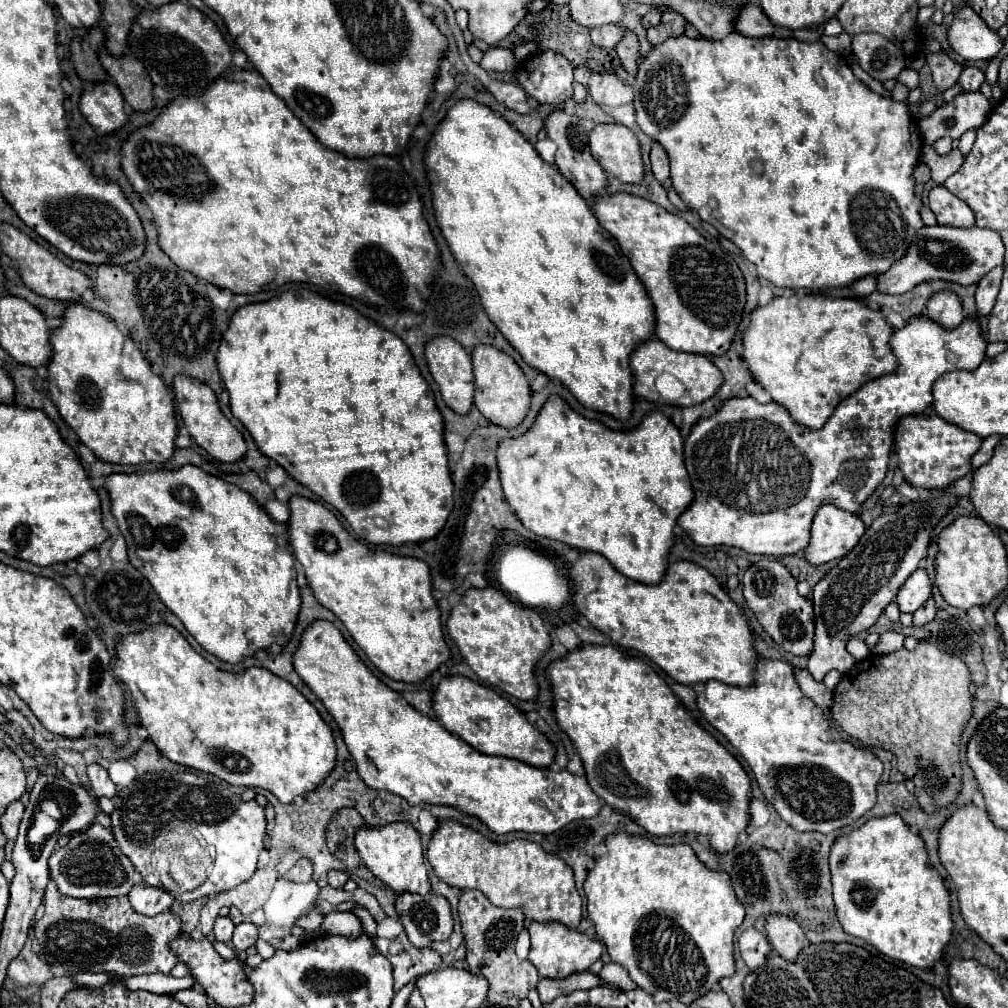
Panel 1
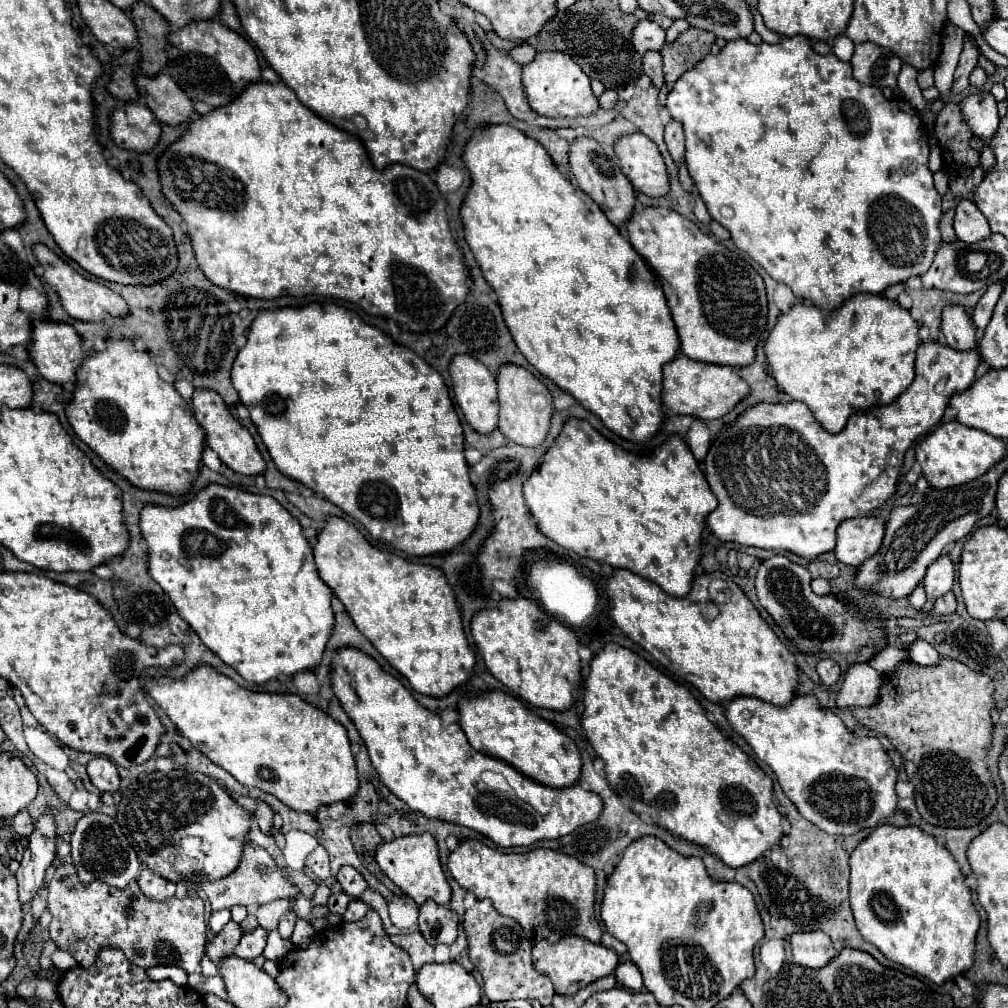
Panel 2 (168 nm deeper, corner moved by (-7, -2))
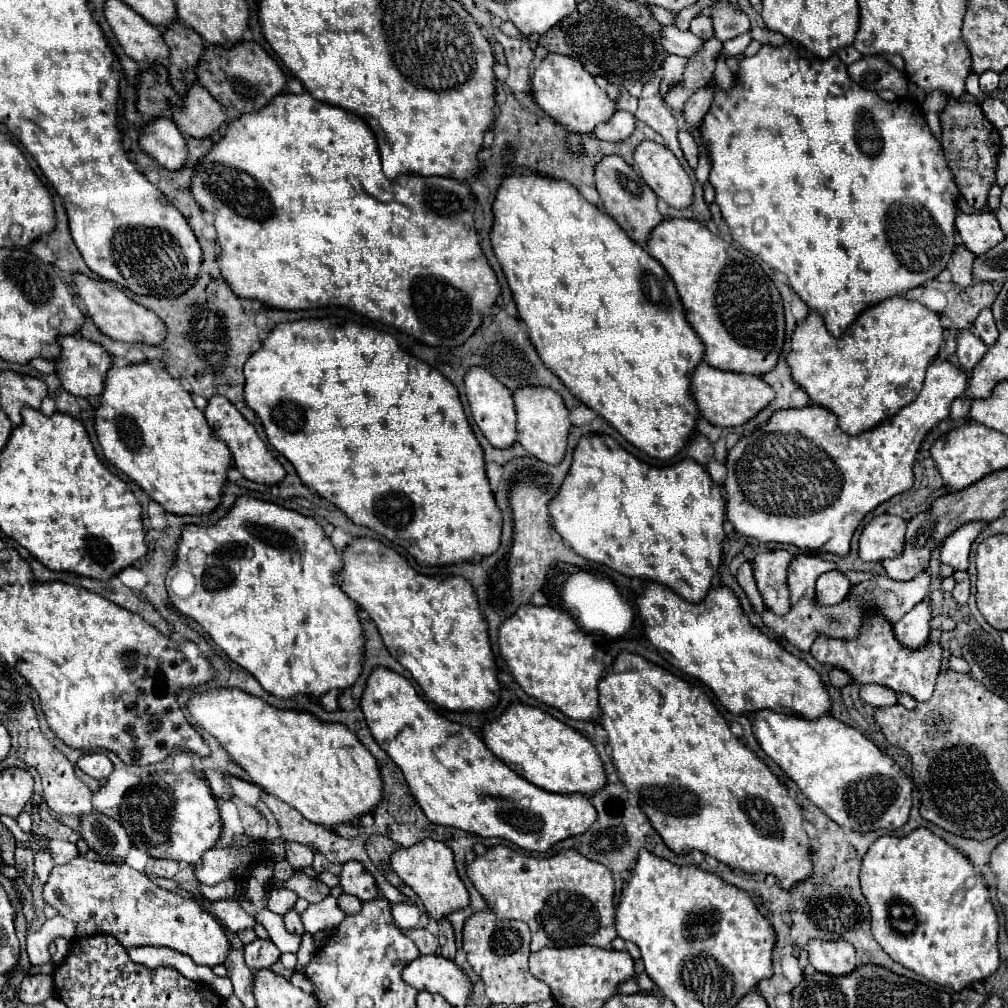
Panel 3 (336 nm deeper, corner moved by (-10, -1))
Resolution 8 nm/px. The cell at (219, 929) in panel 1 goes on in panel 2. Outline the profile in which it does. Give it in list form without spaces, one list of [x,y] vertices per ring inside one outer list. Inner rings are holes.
[[[229,921],[223,931],[207,945],[207,957],[213,961],[213,963],[219,963],[223,961],[227,955],[233,953],[233,949],[239,945],[241,941],[241,927],[235,923],[235,921]]]

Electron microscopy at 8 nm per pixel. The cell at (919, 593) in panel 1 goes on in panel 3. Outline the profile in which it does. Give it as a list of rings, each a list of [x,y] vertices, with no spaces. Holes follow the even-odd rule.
[[[970,522],[962,528],[958,528],[954,534],[946,538],[940,550],[940,564],[950,566],[954,572],[956,570],[966,570],[968,568],[968,554],[970,554],[970,544],[978,536],[978,532],[984,528],[980,522]]]

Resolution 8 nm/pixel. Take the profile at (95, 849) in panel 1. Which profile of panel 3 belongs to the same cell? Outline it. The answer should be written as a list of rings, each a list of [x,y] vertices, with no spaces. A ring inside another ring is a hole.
[[[100,812],[82,814],[78,834],[88,848],[98,854],[100,862],[108,862],[108,858],[112,858],[116,864],[120,864],[132,850],[130,838],[122,824]]]

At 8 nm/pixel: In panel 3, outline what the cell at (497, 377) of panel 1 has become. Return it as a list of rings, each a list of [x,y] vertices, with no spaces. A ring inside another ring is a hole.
[[[518,388],[518,392],[514,392],[514,404],[518,418],[518,442],[524,446],[528,454],[536,456],[538,460],[546,464],[558,464],[566,452],[566,436],[572,426],[562,398],[550,388]]]

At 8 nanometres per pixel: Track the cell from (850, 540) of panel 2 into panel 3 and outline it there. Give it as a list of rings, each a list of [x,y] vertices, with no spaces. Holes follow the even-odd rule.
[[[890,514],[874,516],[858,538],[858,556],[864,562],[896,558],[902,552],[906,520]]]

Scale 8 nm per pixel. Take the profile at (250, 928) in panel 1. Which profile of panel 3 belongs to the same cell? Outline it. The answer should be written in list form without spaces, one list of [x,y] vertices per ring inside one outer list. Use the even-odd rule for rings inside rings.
[[[256,938],[254,942],[244,946],[244,958],[246,958],[246,966],[250,970],[270,968],[274,962],[278,962],[278,956],[280,956],[280,952],[270,940]]]

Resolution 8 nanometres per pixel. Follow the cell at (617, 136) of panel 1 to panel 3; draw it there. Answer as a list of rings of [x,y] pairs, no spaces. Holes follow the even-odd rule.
[[[656,142],[638,144],[634,152],[634,168],[668,206],[686,208],[692,204],[692,182],[666,146]]]

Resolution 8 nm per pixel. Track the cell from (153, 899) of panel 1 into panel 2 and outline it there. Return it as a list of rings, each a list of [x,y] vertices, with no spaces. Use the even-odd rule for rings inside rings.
[[[143,869],[139,873],[137,881],[139,881],[139,887],[143,889],[143,893],[147,893],[147,897],[151,897],[151,899],[161,901],[161,899],[175,895],[175,883],[163,879],[161,875],[153,873],[151,869]]]

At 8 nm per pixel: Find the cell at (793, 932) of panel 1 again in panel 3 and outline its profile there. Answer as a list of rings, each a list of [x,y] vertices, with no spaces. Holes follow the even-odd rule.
[[[810,940],[806,946],[806,952],[808,952],[808,962],[818,972],[842,976],[852,972],[858,966],[856,950],[850,942]]]

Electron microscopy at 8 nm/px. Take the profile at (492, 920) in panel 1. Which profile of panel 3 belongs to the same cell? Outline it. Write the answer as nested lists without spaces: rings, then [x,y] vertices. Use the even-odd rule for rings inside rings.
[[[486,908],[472,914],[464,924],[464,952],[470,966],[482,978],[486,996],[494,1004],[528,1004],[550,1000],[552,992],[546,982],[536,980],[528,970],[530,954],[530,928],[518,920],[498,920],[496,914]]]

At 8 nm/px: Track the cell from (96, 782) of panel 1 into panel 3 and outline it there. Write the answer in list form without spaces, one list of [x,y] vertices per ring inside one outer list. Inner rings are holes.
[[[100,752],[84,754],[78,760],[78,768],[82,772],[86,772],[90,778],[96,778],[96,780],[104,780],[114,772],[114,764],[108,760],[108,756],[104,756]]]

